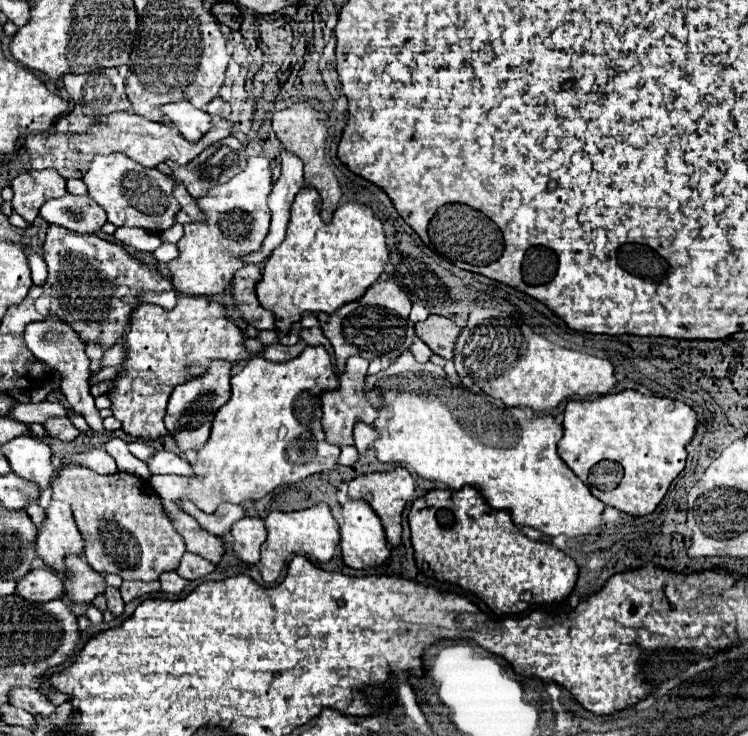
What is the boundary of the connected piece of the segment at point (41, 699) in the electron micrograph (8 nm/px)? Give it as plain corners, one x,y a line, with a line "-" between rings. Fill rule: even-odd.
15,688
11,692
11,704
27,710
33,716
51,716
55,712
55,704
49,702
47,690
31,690
31,688

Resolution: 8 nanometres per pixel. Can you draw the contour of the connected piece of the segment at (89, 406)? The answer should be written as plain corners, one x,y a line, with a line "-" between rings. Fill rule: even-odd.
47,320
47,324
55,324
55,332
61,334
59,340
55,342
47,342
45,336
25,336
27,338
27,346
31,348
31,352
35,356
39,356
41,362
51,364
59,374
61,374
61,392
67,396
69,406
77,412
83,414
83,418
87,420
87,424
91,426
91,430
103,432
103,418
99,416
99,410
95,408
95,400
89,392
89,358
85,354
85,346
81,344
79,336
75,336
75,332
71,332
71,328
59,320

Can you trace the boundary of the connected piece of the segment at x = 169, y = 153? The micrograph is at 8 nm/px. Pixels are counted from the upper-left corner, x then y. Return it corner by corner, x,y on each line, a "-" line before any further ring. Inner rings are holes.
113,112
107,116
95,118
95,128
81,132
81,134
61,134
61,132
41,132
41,134
29,134
25,138
25,148
31,156
31,166
35,170
53,168
57,170
65,180
69,178
83,178
89,170
89,162
97,154
113,154
121,152
135,162
143,164
145,168
157,168
165,160
173,160
177,164
189,164
193,158
201,154
207,146
217,142
219,138
227,138
231,134
229,128
213,128
203,140
191,144
189,140
183,140
181,132
177,128
171,128
167,124
151,122
143,116
129,114
129,112

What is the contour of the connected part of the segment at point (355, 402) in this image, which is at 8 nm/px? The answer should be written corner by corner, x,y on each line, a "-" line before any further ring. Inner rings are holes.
352,356
347,359
345,372
341,374
341,380
339,380
339,386
335,390
329,390
329,392
323,392
323,398
321,398
321,408
323,408
323,418
321,418
321,424
323,424
323,430
325,430
325,438
329,444
335,444
335,446
353,446
353,426
355,422
365,422
365,424
373,424
375,418
379,416
377,408
373,408
367,400
367,390
365,390
365,374
369,362
363,360
361,356

